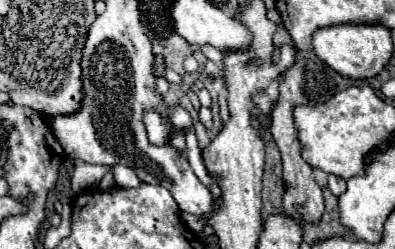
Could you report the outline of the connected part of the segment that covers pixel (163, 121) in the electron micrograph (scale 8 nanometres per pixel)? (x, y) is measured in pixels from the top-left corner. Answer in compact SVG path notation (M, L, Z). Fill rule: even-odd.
M150 108L150 110L144 110L142 114L142 120L144 120L144 126L146 126L146 132L148 132L148 142L154 144L154 146L162 146L166 142L172 140L172 136L176 132L180 132L180 128L176 128L168 118L164 118L158 110Z

